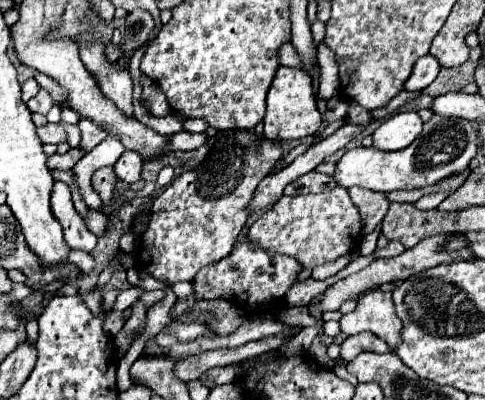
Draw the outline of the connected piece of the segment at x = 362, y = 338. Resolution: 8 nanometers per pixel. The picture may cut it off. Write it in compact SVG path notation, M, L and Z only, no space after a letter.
M358 333L348 337L342 343L342 351L340 351L340 359L344 361L352 361L356 355L364 353L364 351L374 351L374 353L388 353L392 351L388 347L388 343L384 343L380 337L372 335L372 333Z

